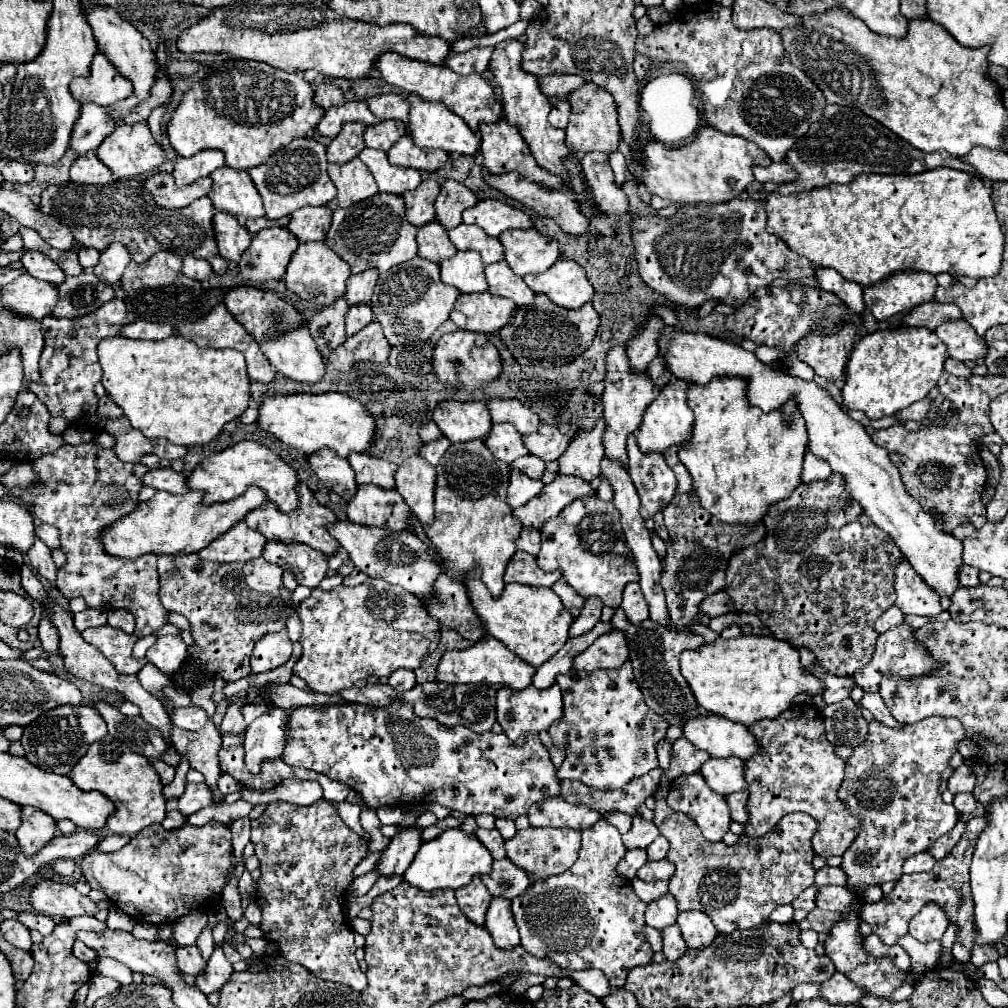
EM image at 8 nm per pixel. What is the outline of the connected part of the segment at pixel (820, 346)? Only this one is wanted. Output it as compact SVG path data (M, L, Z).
M853 323L845 325L841 333L833 335L819 335L811 333L799 341L795 347L799 359L807 363L815 375L825 377L827 381L843 381L845 379L845 367L851 355L851 349L855 345L855 331L857 327Z

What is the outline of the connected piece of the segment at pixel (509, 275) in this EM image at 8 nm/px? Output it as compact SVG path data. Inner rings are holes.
M505 261L491 263L485 267L487 283L489 283L489 293L511 299L517 303L517 307L527 307L531 305L535 293L525 285L525 281L515 275Z

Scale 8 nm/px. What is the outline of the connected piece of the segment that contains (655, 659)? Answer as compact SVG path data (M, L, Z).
M621 607L615 609L611 623L615 629L625 631L625 635L627 635L627 643L631 649L633 673L635 673L639 689L643 691L647 707L653 709L655 713L661 713L669 725L677 725L677 727L683 727L687 721L699 717L701 715L699 703L695 701L691 687L687 685L687 681L683 679L683 675L679 671L679 657L687 649L699 649L703 645L703 637L677 633L675 629L665 629L663 625L657 625L651 619L647 619L639 625L633 625L627 621Z

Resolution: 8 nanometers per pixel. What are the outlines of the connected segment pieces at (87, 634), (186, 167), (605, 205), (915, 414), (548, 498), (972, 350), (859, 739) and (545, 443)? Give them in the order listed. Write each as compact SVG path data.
M109 625L87 628L81 635L87 643L95 645L117 667L119 673L137 673L147 663L147 659L137 659L133 655L133 645L137 641L135 635L123 633Z
M203 151L189 159L177 157L173 177L175 177L175 183L179 187L183 187L183 185L189 185L201 177L211 175L215 169L219 169L223 165L225 165L225 157L221 151Z
M587 153L581 165L599 209L603 209L603 213L619 213L619 217L629 213L629 201L613 179L607 153Z
M927 397L927 399L917 401L915 405L909 405L907 409L903 409L903 413L897 413L899 423L905 423L907 419L913 419L913 421L923 421L923 419L927 419L927 415L929 415L929 411L931 411L931 403L933 403L933 401Z
M557 475L553 483L545 485L539 497L533 497L527 505L513 511L513 515L523 523L523 527L541 529L551 517L555 517L563 507L575 499L593 497L595 489L579 479L569 475Z
M963 319L947 321L939 325L935 333L947 345L949 357L957 361L977 361L987 355L987 343Z
M849 697L835 705L827 705L821 715L823 715L827 739L833 745L855 747L863 743L863 739L867 737L869 723L863 719L861 711Z
M539 425L539 431L525 435L523 441L531 455L537 455L547 463L547 461L557 461L567 451L571 439L563 435L555 425Z

